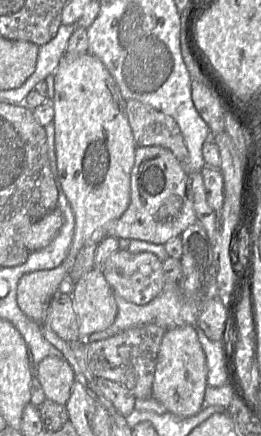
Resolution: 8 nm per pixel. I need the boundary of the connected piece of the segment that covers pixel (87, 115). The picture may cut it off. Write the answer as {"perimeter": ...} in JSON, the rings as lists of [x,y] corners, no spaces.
{"perimeter":[[[91,53],[79,57],[63,57],[54,74],[54,128],[57,173],[60,186],[72,208],[75,229],[72,244],[64,261],[56,268],[23,275],[17,286],[17,304],[29,318],[44,320],[48,307],[68,273],[80,249],[91,241],[92,235],[108,223],[115,222],[130,204],[131,172],[135,162],[136,143],[126,112],[126,100],[104,64]]]}

